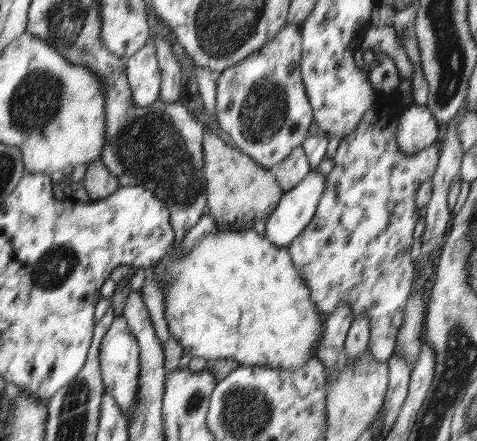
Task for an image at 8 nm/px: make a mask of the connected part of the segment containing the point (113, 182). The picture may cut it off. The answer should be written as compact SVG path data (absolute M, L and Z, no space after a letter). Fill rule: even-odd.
M101 159L89 164L83 184L91 200L103 200L120 187L116 175L107 170Z

